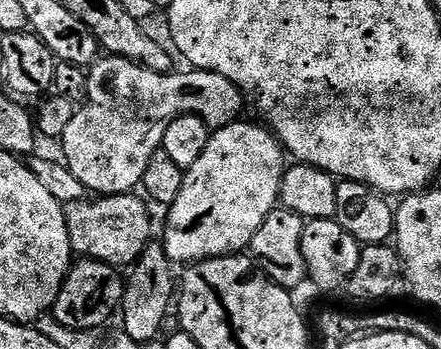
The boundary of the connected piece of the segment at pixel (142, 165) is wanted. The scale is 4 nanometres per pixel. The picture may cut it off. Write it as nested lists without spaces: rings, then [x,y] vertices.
[[[117,57],[99,58],[89,68],[86,81],[87,100],[75,110],[72,125],[64,129],[60,140],[62,151],[66,154],[64,162],[67,169],[72,177],[76,177],[76,181],[80,181],[80,185],[86,187],[87,192],[98,197],[133,192],[141,184],[144,169],[148,169],[148,161],[161,148],[164,133],[168,133],[168,125],[172,125],[176,117],[198,115],[210,126],[211,132],[224,129],[243,118],[242,106],[247,106],[248,100],[237,85],[228,81],[228,77],[220,77],[220,73],[211,71],[185,70],[165,75],[141,67],[130,59]]]

